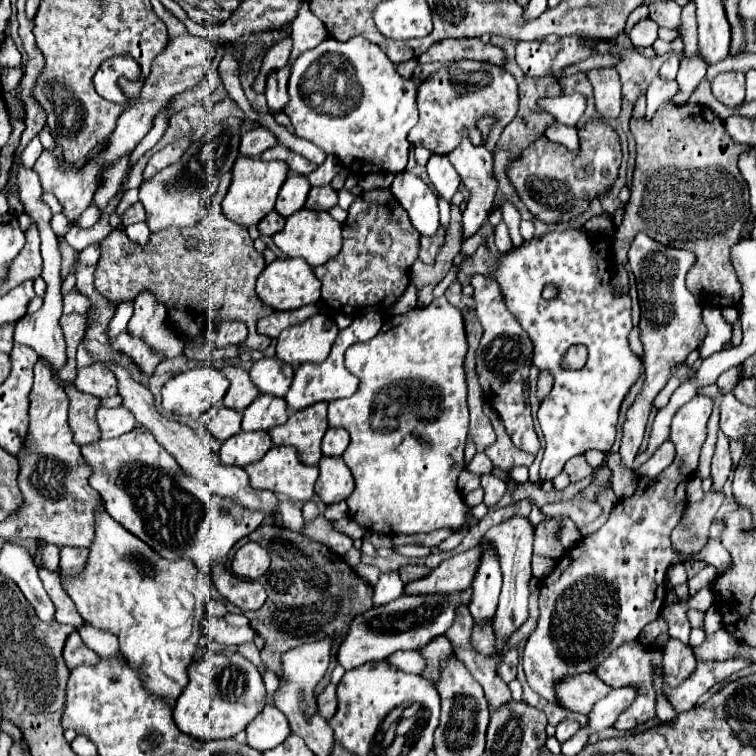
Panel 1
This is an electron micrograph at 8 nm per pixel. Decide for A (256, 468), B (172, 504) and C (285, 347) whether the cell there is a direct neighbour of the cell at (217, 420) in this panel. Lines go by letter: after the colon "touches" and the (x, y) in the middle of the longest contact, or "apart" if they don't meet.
A: apart
B: apart
C: apart

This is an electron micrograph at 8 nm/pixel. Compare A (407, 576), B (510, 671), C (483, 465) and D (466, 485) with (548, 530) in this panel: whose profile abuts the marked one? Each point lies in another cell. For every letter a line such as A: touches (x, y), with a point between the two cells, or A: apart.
A: apart
B: touches (533, 540)
C: apart
D: apart

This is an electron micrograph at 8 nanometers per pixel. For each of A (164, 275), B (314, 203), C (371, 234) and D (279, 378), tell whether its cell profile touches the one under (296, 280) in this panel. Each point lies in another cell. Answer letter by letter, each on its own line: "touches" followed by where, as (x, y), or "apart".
A: touches (256, 292)
B: apart
C: touches (319, 282)
D: apart

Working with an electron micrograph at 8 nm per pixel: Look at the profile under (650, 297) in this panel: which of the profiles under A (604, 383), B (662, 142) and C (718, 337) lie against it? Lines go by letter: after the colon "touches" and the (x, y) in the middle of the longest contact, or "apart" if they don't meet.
A: touches (642, 363)
B: touches (670, 247)
C: touches (705, 328)

